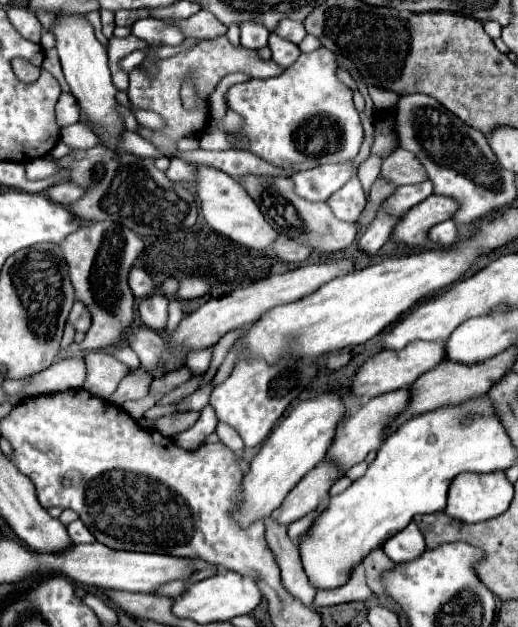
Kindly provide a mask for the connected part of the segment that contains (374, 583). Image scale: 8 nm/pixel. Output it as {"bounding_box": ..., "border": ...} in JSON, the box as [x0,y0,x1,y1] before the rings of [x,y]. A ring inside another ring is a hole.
{"bounding_box":[363,549,393,593],"border":[[[375,549],[371,551],[365,561],[363,561],[363,567],[365,567],[365,573],[367,573],[367,585],[373,593],[385,593],[385,585],[381,583],[381,575],[389,569],[393,569],[393,561],[383,555],[381,549]]]}

